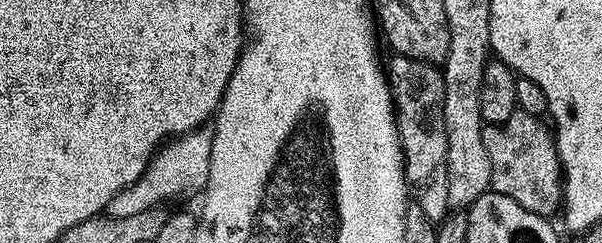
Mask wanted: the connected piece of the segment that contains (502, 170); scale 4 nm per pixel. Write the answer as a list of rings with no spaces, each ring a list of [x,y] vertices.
[[[517,109],[510,118],[484,128],[484,143],[492,165],[491,189],[518,200],[522,208],[535,214],[552,216],[562,206],[562,171],[556,139],[543,117]]]

